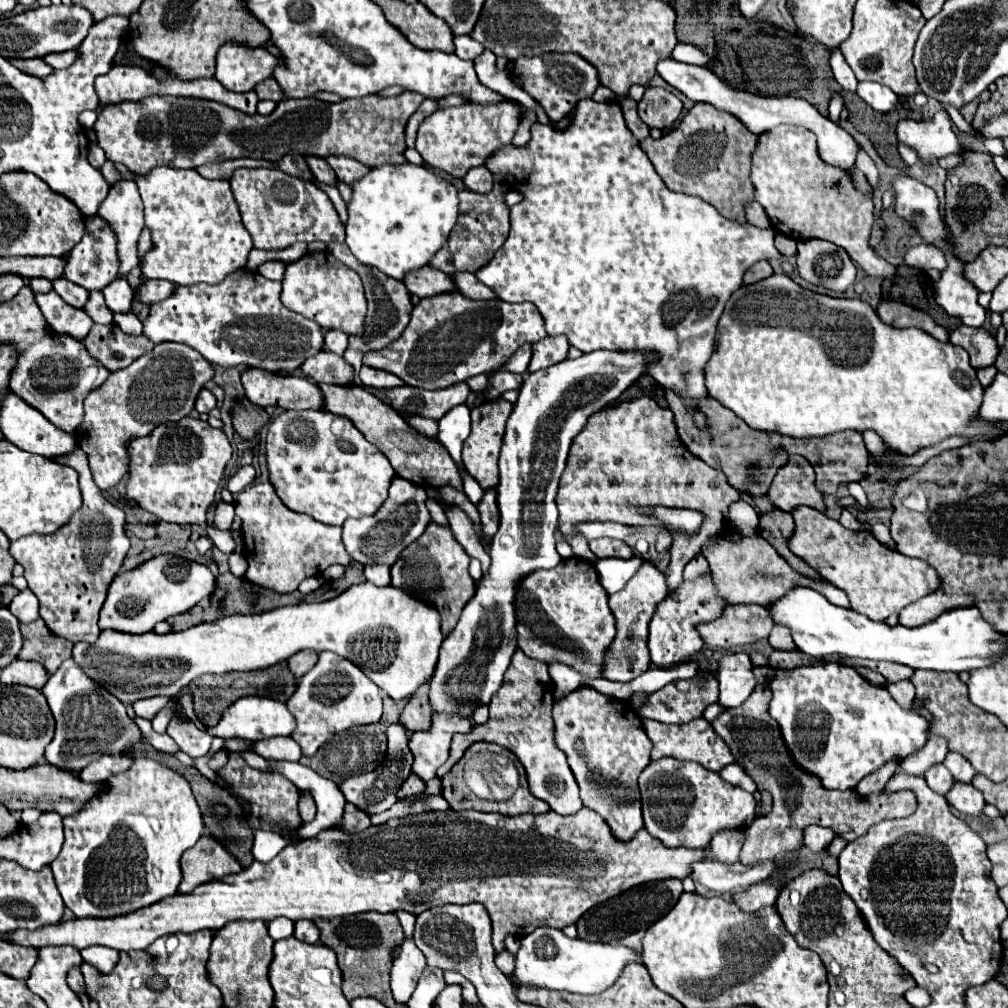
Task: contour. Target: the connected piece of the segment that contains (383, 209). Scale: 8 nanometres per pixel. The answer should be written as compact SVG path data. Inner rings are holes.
M401 164L401 166L379 166L369 170L361 180L353 184L353 196L347 206L349 220L347 220L347 246L355 254L355 258L361 264L369 264L385 272L387 276L393 276L397 280L403 280L405 272L421 268L429 262L429 258L443 246L447 240L451 228L457 222L457 188L447 180L437 176L427 166L413 166L413 164Z

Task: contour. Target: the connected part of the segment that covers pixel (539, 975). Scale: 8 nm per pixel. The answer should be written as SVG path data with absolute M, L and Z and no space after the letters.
M535 928L521 940L521 948L515 956L513 980L521 986L567 990L579 994L601 994L611 988L627 962L641 962L639 952L623 944L587 942L581 938L567 938L557 928Z

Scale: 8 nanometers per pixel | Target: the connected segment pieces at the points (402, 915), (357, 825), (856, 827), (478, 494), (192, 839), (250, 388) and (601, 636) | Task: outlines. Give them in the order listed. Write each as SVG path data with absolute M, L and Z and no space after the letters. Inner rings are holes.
M397 912L397 918L401 920L401 926L405 930L405 938L413 936L413 926L415 926L415 916L409 912Z
M347 804L341 828L347 830L347 832L361 832L361 830L369 828L369 814L365 814L363 810L359 810L357 806Z
M757 686L747 702L737 708L729 708L711 722L713 730L729 746L735 762L743 766L745 772L755 780L757 790L767 790L773 796L773 810L763 818L755 818L753 824L745 830L745 844L739 862L743 862L745 866L753 866L755 862L763 860L793 860L803 848L803 830L811 824L833 828L845 840L855 840L863 836L873 824L885 818L903 818L915 812L917 800L915 794L911 794L909 790L903 790L899 794L871 794L871 798L859 798L853 788L845 792L823 790L823 784L819 782L819 778L815 778L815 774L807 774L803 768L795 766L781 738L779 724L771 718L767 710L769 702L771 688ZM753 756L759 762L753 762Z
M467 472L463 474L463 482L465 482L465 494L473 504L479 504L479 500L483 498L483 488L475 482L475 478L471 478Z
M135 758L131 770L109 778L105 792L93 798L81 812L63 818L63 824L65 842L51 870L65 906L73 910L77 918L115 918L173 896L183 880L179 868L181 856L195 846L205 832L201 810L189 782L171 768L149 758Z
M249 368L243 372L241 380L247 398L261 408L279 406L283 410L323 410L321 388L307 378L281 376Z
M579 558L563 560L551 570L535 570L519 582L515 596L515 618L517 618L517 644L535 660L541 662L563 662L585 678L603 678L603 656L615 638L615 616L607 604L607 592L599 584L599 576L593 564Z

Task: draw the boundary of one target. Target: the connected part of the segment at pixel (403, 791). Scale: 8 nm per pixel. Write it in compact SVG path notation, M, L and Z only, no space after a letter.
M411 774L411 778L407 778L407 782L403 782L403 786L399 788L399 800L409 798L409 796L417 796L423 790L425 790L425 782L419 780L415 774Z

